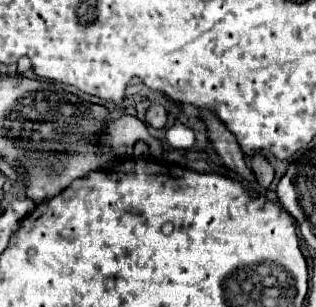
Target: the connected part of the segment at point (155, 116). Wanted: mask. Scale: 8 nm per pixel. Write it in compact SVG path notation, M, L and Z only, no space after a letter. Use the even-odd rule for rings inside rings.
M153 103L153 105L149 107L149 111L147 111L145 121L147 121L151 127L155 127L155 129L163 129L163 127L167 125L167 111L165 111L165 107Z

